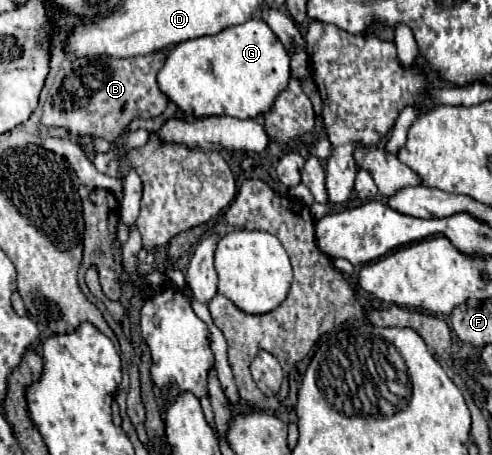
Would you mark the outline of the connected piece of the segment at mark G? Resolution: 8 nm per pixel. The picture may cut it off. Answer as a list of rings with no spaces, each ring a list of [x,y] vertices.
[[[260,18],[224,28],[216,36],[200,36],[176,44],[158,72],[162,94],[166,94],[186,116],[194,118],[256,118],[272,108],[274,98],[284,90],[288,80],[290,58],[282,42]]]

